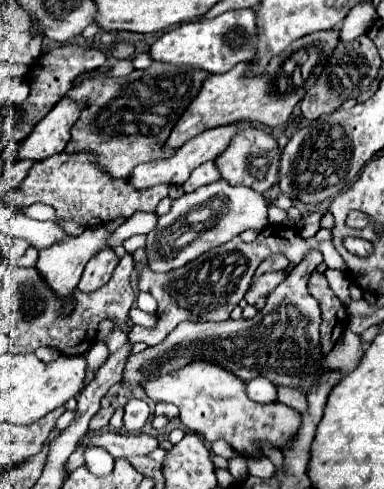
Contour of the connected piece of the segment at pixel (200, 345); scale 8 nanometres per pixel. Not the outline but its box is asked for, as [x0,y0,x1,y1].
[122,252,334,394]

